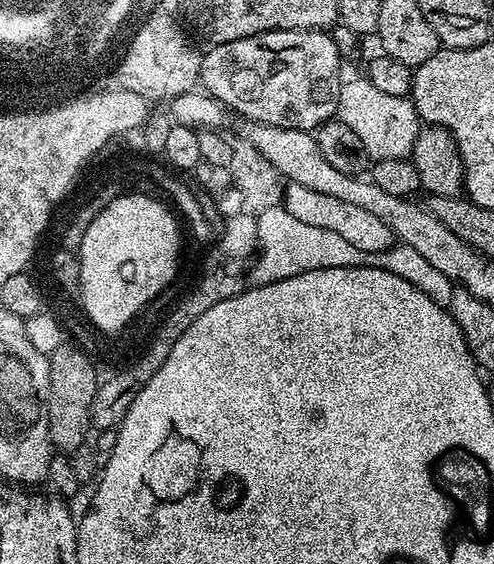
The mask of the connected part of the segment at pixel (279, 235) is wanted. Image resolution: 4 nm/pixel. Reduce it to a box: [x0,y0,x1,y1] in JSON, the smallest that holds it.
[247,206,455,308]

